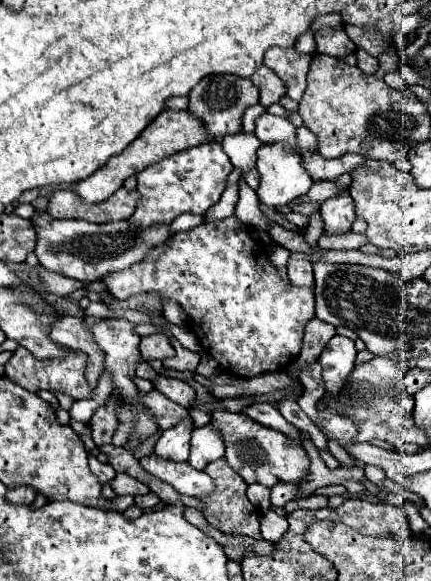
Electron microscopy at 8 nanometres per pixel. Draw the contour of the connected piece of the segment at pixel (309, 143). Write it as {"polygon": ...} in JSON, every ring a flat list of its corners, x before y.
{"polygon":[[304,126,297,128,297,142,300,148,300,152,310,151,313,153,319,153,317,137]]}

